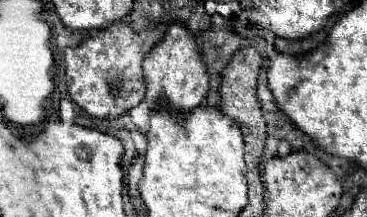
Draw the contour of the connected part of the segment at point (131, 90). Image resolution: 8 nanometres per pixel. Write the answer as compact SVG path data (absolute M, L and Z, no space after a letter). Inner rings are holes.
M111 24L99 36L89 36L81 48L65 50L67 90L71 100L93 118L113 120L131 110L143 100L143 70L141 62L151 48L161 40L163 32L157 28L133 32L127 24Z

